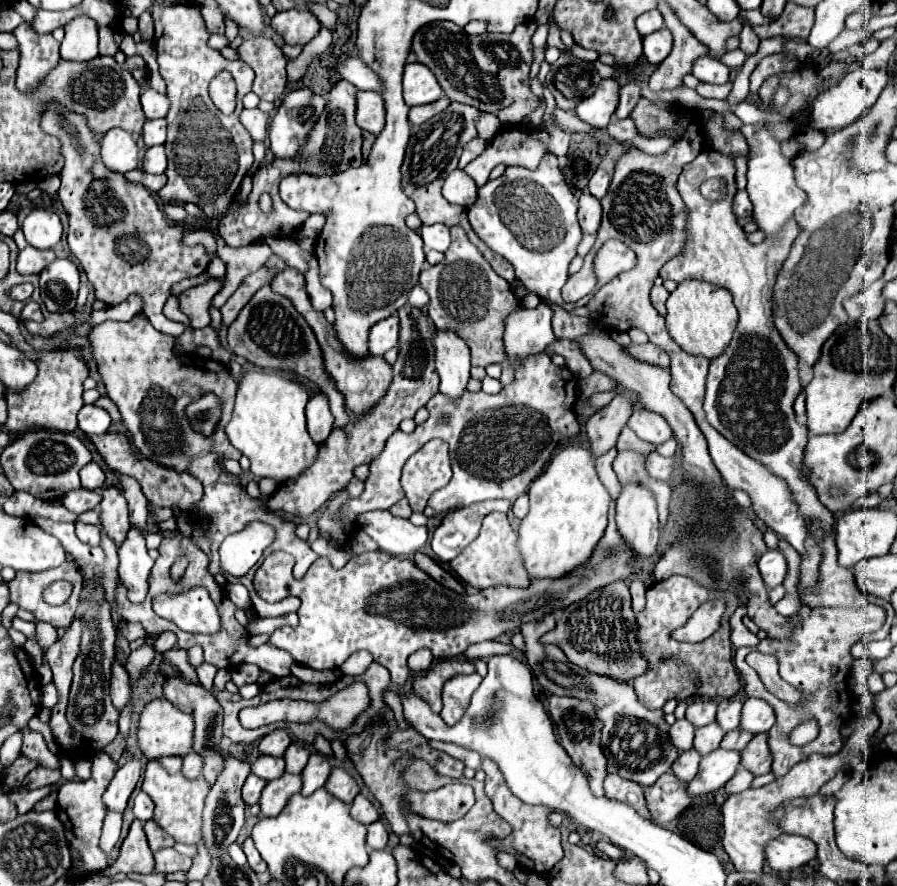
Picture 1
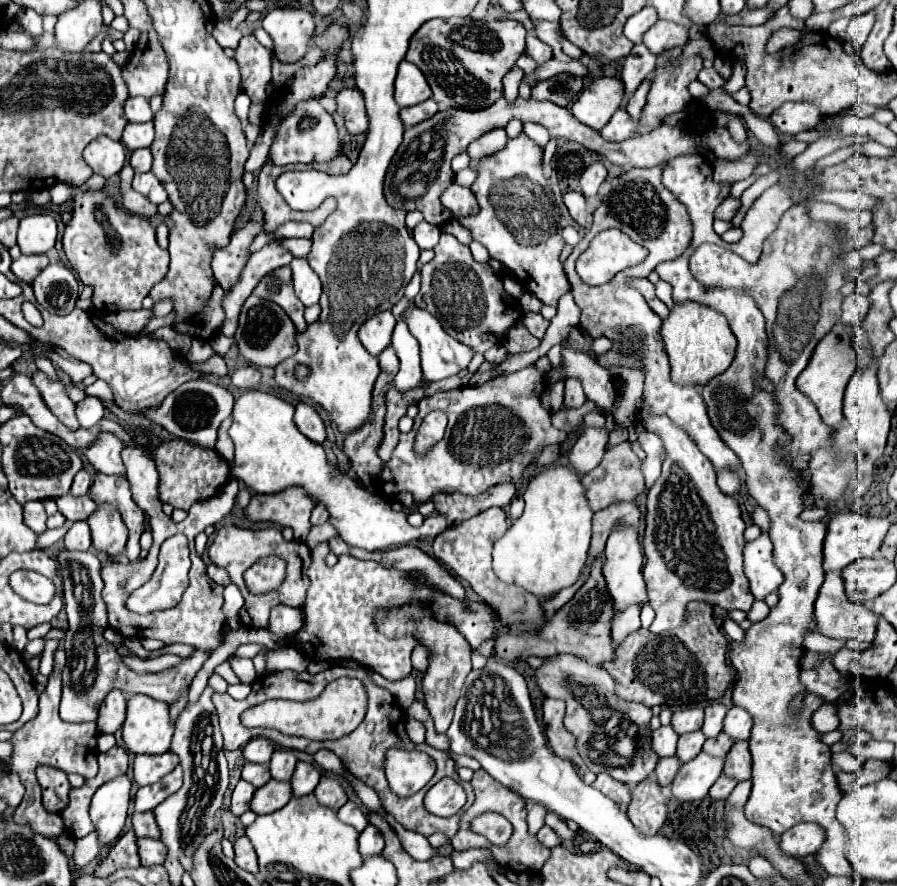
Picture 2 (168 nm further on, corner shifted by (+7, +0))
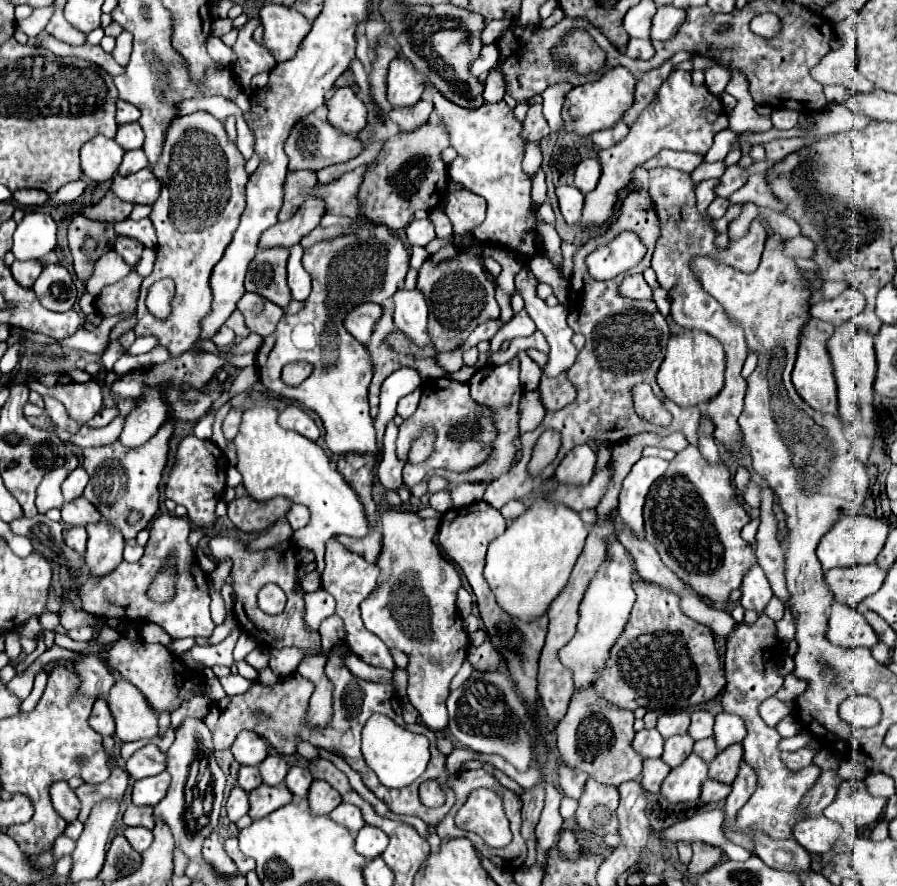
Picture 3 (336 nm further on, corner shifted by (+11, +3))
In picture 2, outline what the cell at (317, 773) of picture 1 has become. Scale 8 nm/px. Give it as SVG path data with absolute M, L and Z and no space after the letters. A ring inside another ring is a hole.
M298 762L296 770L294 770L294 776L290 780L294 796L306 796L306 794L310 794L316 788L320 776L322 776L322 772L314 764Z

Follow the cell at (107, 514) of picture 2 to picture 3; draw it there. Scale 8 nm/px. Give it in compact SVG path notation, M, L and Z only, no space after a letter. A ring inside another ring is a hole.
M106 521L88 525L88 549L84 553L84 563L94 577L104 577L112 573L122 563L124 537L118 529L112 529Z

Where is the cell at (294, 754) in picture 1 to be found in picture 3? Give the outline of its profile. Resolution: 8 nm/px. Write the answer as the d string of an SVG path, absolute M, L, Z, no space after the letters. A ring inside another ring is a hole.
M270 753L260 765L260 775L264 785L280 785L288 773L288 763L278 753Z

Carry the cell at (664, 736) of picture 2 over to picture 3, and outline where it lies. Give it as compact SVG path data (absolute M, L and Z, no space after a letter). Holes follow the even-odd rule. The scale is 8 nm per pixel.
M642 729L632 739L632 749L644 759L658 759L662 755L664 739L656 729Z

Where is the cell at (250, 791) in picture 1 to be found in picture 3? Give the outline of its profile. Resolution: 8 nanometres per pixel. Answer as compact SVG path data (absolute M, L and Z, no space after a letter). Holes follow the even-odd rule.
M234 787L228 801L226 801L226 811L228 811L228 817L230 821L238 821L242 815L248 813L248 793L244 793L244 789L240 787Z

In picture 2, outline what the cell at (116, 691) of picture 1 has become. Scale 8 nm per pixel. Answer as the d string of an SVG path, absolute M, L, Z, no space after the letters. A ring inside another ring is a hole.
M112 690L102 706L98 716L98 732L116 732L126 720L126 696L120 690Z

